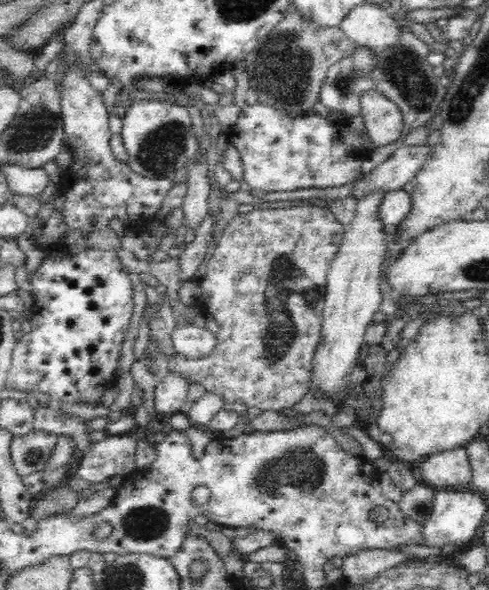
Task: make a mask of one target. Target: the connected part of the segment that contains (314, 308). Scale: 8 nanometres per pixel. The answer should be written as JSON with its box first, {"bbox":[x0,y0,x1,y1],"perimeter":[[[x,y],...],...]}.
{"bbox":[169,204,346,412],"perimeter":[[[273,204],[270,206],[252,206],[246,209],[242,214],[232,217],[228,226],[222,227],[222,234],[218,235],[216,249],[206,264],[206,271],[202,273],[202,293],[210,299],[208,311],[214,317],[218,324],[218,331],[214,333],[213,348],[199,358],[173,354],[169,356],[169,373],[179,375],[186,383],[200,382],[204,384],[206,390],[216,390],[226,398],[226,402],[243,402],[248,406],[257,406],[261,410],[274,410],[285,412],[286,408],[294,402],[297,402],[305,385],[303,381],[307,376],[307,369],[312,359],[312,352],[316,345],[323,319],[323,305],[325,302],[325,287],[329,275],[330,267],[337,261],[341,253],[342,245],[345,243],[346,227],[340,224],[334,215],[326,209],[316,206],[301,207],[298,204]]]}

